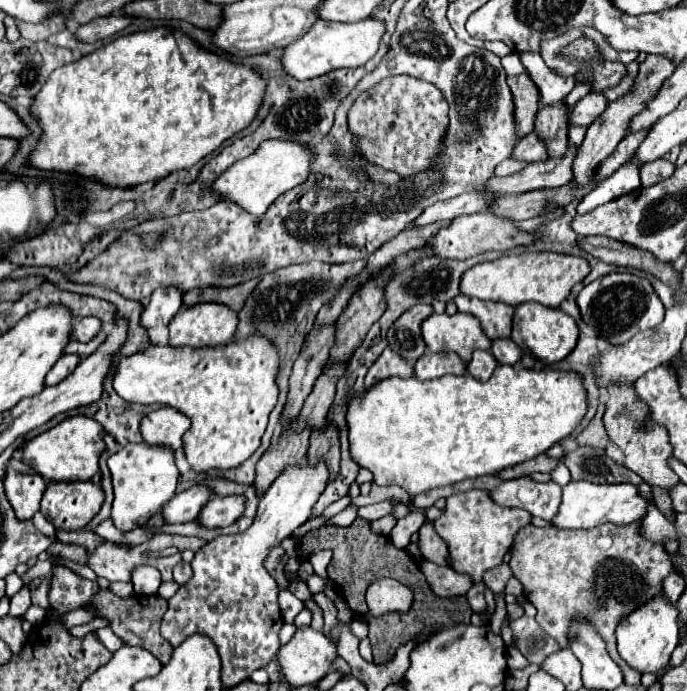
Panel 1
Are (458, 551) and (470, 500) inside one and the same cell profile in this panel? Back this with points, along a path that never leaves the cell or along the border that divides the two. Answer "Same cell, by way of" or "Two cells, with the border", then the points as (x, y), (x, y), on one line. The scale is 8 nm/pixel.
Same cell, by way of (459, 551), (465, 522), (470, 517)

